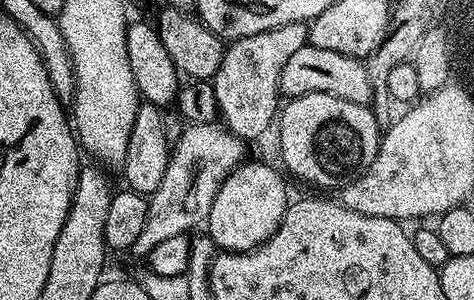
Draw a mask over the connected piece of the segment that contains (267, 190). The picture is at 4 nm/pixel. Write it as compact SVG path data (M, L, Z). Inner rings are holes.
M249 159L222 182L206 221L208 236L225 252L249 252L266 242L278 230L290 203L284 180L268 164Z

